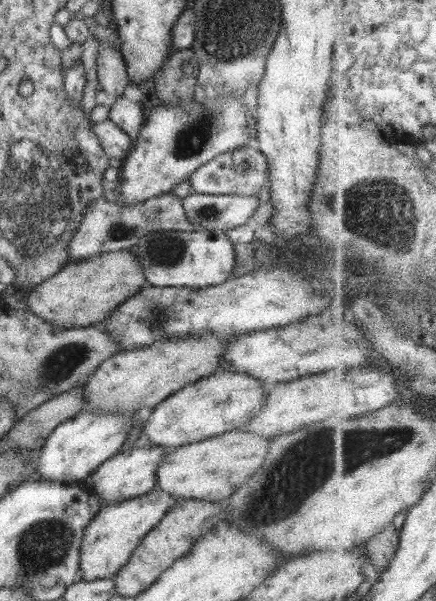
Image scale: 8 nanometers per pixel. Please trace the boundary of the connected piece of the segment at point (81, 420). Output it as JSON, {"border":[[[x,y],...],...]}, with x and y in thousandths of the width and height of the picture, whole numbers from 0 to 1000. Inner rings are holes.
{"border":[[[193,684],[131,705],[89,747],[80,785],[96,799],[115,802],[188,800],[245,762],[280,749],[278,742],[300,714],[298,696],[300,691],[280,692],[271,686],[239,689]]]}

